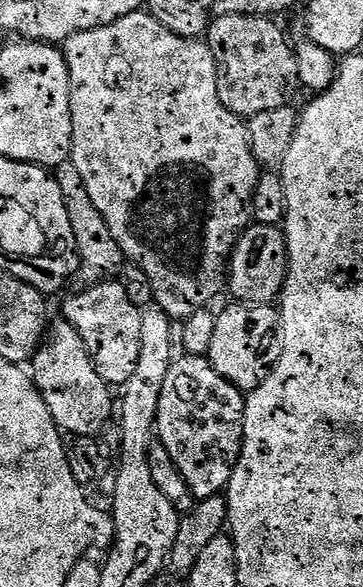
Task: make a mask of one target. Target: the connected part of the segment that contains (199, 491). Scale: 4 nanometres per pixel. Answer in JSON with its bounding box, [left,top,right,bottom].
[156,354,245,499]

